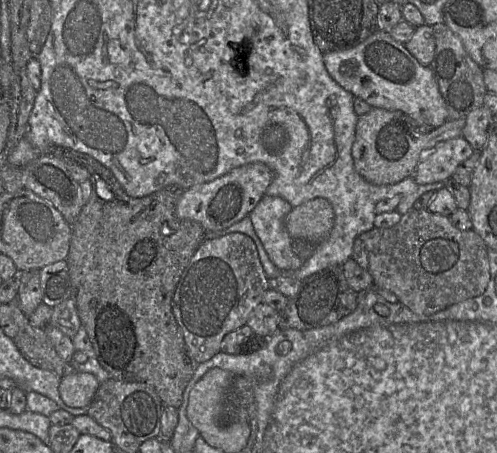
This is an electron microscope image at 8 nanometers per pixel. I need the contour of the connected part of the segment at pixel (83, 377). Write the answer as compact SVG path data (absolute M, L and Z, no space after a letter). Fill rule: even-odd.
M72 372L61 378L59 392L66 405L72 408L89 407L99 385L92 373Z

